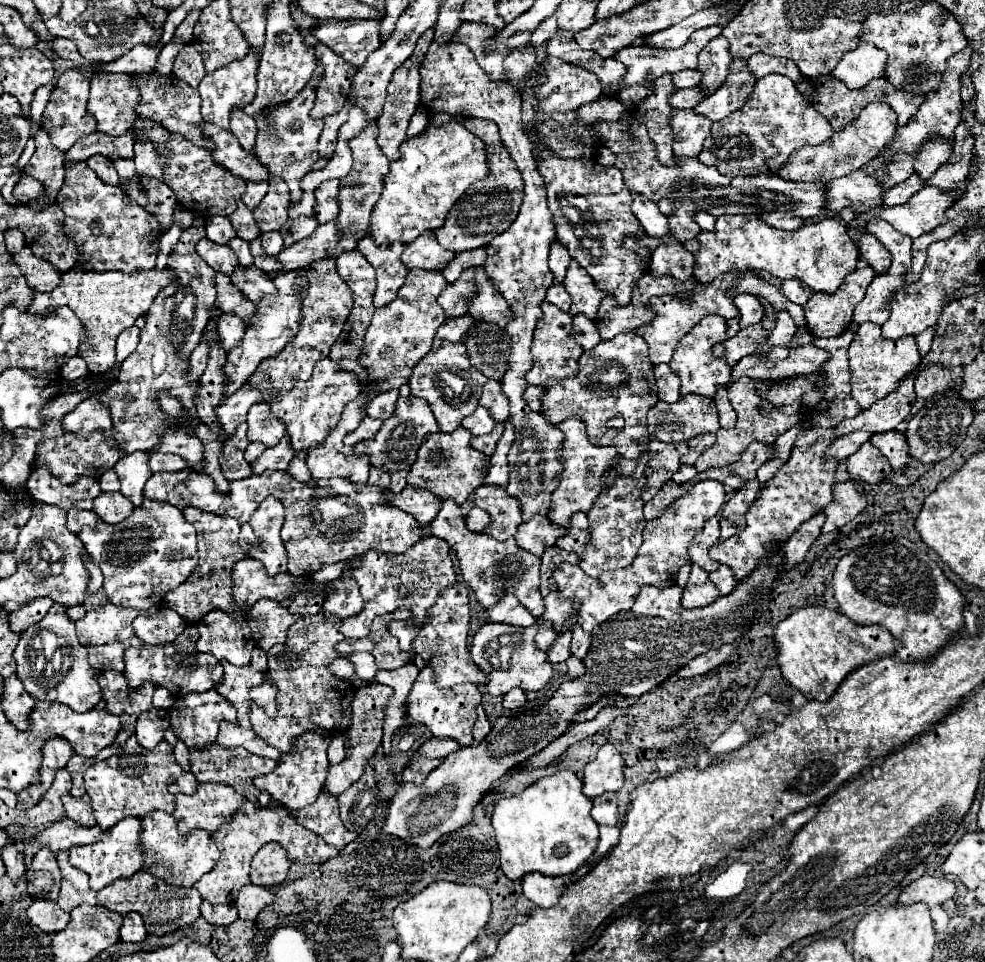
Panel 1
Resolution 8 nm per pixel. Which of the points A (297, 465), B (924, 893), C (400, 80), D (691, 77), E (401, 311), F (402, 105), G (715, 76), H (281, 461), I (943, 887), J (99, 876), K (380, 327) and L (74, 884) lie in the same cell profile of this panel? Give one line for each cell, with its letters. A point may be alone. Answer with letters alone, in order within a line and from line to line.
A
B I
C F
D
E K
G
H
J
L

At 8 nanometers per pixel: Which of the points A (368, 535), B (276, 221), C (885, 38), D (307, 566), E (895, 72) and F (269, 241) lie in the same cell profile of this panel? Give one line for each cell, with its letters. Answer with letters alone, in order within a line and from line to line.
A D
B
C E
F

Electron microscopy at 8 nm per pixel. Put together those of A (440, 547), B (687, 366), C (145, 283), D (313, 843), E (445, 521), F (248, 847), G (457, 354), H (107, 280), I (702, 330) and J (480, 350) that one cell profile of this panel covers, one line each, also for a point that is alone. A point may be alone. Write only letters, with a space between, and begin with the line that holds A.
A
B I
C H
D F
E
G
J

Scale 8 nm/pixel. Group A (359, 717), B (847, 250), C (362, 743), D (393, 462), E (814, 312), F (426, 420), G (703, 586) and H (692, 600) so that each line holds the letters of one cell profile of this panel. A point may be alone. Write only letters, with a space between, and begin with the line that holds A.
A C
B
D F
E
G H

